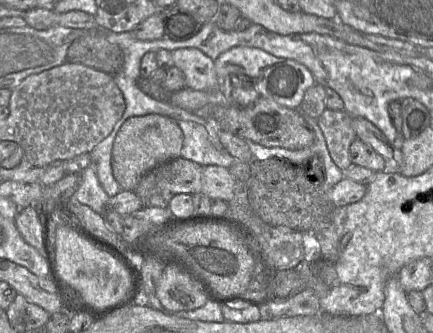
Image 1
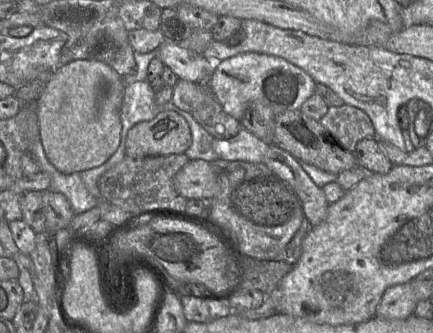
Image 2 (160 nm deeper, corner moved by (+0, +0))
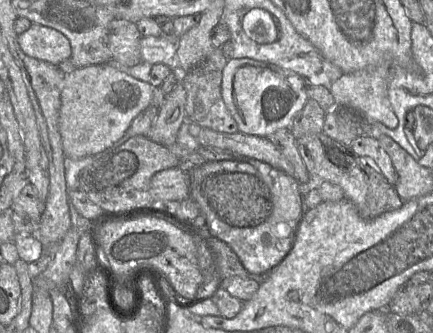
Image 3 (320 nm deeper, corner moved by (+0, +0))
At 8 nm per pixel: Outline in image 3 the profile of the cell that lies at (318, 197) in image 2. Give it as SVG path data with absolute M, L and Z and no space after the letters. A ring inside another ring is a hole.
M204 127L200 136L193 136L202 146L228 149L236 156L246 156L264 161L296 178L296 172L291 162L267 137L250 135L241 131L235 133L218 132L207 127Z

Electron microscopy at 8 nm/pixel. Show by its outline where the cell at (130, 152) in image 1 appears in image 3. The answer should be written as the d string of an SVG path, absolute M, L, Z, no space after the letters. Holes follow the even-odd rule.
M179 82L170 93L165 95L165 101L147 137L165 146L173 144L186 117L185 104L186 90Z

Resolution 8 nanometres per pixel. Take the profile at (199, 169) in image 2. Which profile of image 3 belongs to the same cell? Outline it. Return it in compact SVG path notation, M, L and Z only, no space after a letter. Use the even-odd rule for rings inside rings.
M179 167L161 170L151 178L150 192L157 202L187 199L190 197L189 174Z

